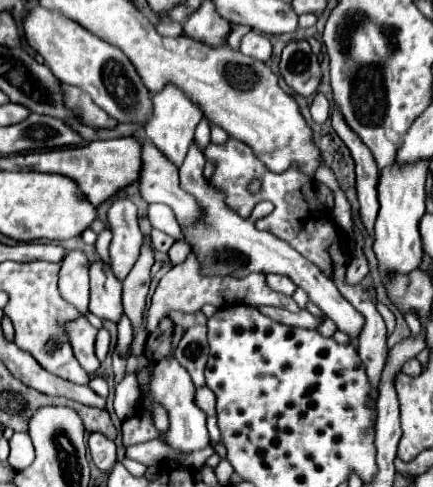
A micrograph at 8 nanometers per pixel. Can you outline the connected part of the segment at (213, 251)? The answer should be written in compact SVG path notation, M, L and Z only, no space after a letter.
M194 141L190 145L190 151L179 168L180 186L185 191L190 191L200 205L204 207L204 217L194 227L184 233L186 243L192 247L192 251L198 255L198 261L202 265L202 271L208 275L232 275L232 277L246 277L250 273L280 273L290 277L300 289L304 289L310 295L310 301L328 317L332 319L340 331L344 331L350 337L358 337L364 327L364 317L358 313L336 289L336 285L318 269L314 263L304 259L298 251L294 251L288 243L282 243L278 237L274 237L268 231L258 231L254 227L252 219L238 217L232 209L226 207L224 195L214 189L208 179L202 175L204 169L204 155Z

